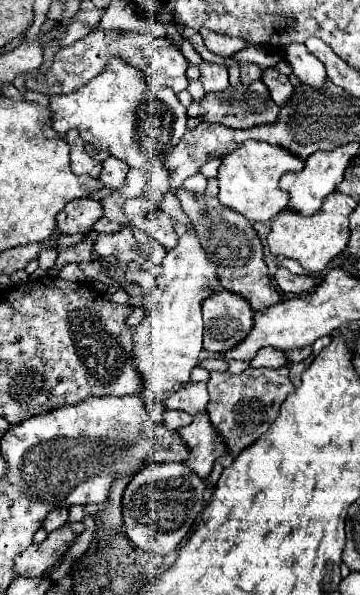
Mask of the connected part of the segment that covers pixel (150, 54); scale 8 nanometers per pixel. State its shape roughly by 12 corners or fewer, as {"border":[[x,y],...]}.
{"border":[[99,30],[63,46],[25,88],[75,92],[111,56],[151,86],[187,88],[189,62],[169,38]]}

